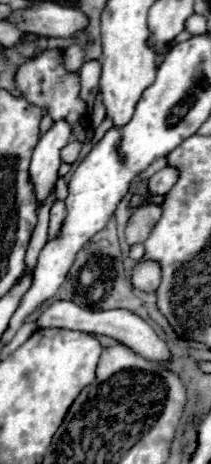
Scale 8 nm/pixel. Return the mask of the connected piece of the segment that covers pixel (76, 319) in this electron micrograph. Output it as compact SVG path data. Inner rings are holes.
M56 300L52 302L36 320L40 328L66 328L66 330L80 330L80 332L90 332L90 334L104 334L116 338L120 344L132 348L136 354L144 356L146 360L156 360L162 362L168 358L166 344L156 336L156 332L134 312L116 308L116 310L90 310L90 308L80 308L78 304L70 300Z

